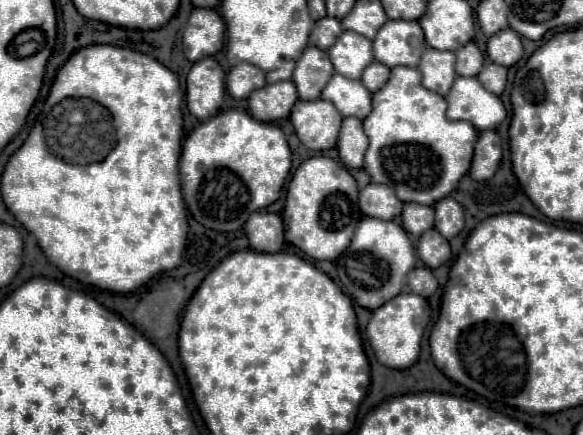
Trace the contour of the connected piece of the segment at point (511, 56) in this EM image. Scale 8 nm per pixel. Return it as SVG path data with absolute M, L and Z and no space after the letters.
M504 29L496 35L492 35L486 43L486 53L488 59L498 63L498 65L506 65L512 67L516 61L522 59L524 49L522 49L522 39L518 33L514 33L514 29Z

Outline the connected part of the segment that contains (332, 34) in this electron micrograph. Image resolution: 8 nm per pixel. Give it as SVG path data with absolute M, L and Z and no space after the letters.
M324 17L318 19L314 25L314 31L310 35L310 45L318 45L318 49L326 51L328 47L334 45L334 41L342 35L340 21L334 17Z

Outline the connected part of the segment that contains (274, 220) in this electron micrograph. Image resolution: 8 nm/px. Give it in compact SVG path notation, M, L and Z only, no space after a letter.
M252 213L244 225L244 231L254 251L278 253L284 245L284 225L282 217L276 213Z

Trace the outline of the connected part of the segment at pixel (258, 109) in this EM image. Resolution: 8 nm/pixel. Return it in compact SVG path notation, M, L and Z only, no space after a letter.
M292 81L264 85L262 89L256 89L248 99L250 115L264 123L286 119L296 99L298 99L298 93Z

